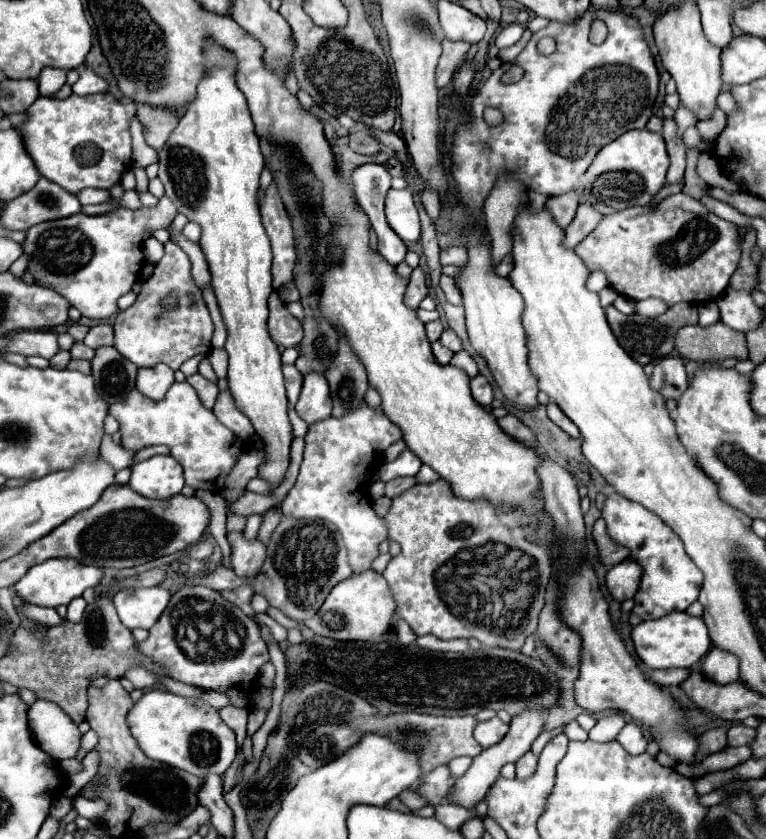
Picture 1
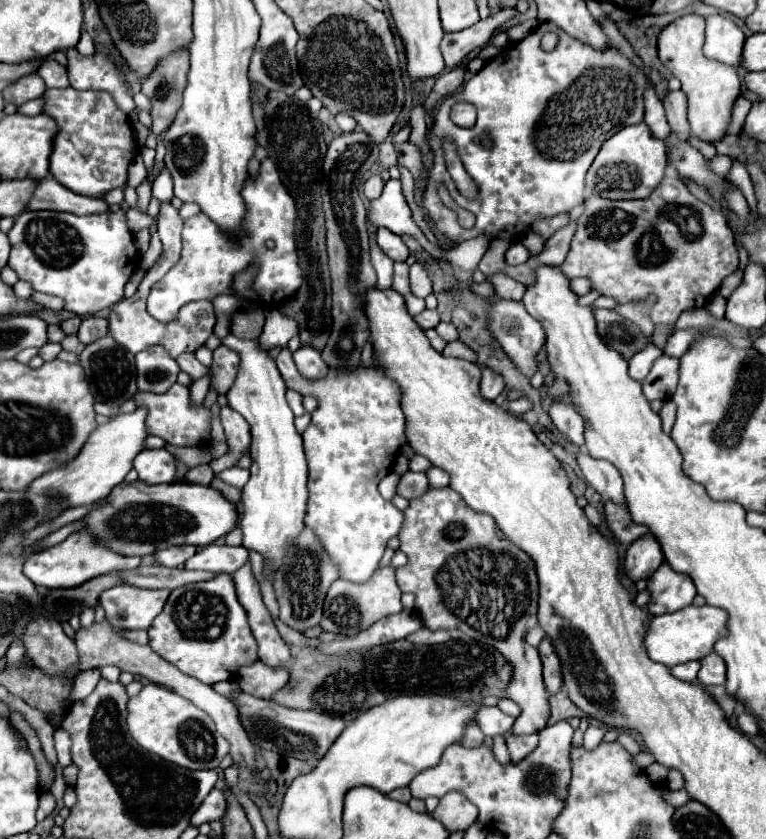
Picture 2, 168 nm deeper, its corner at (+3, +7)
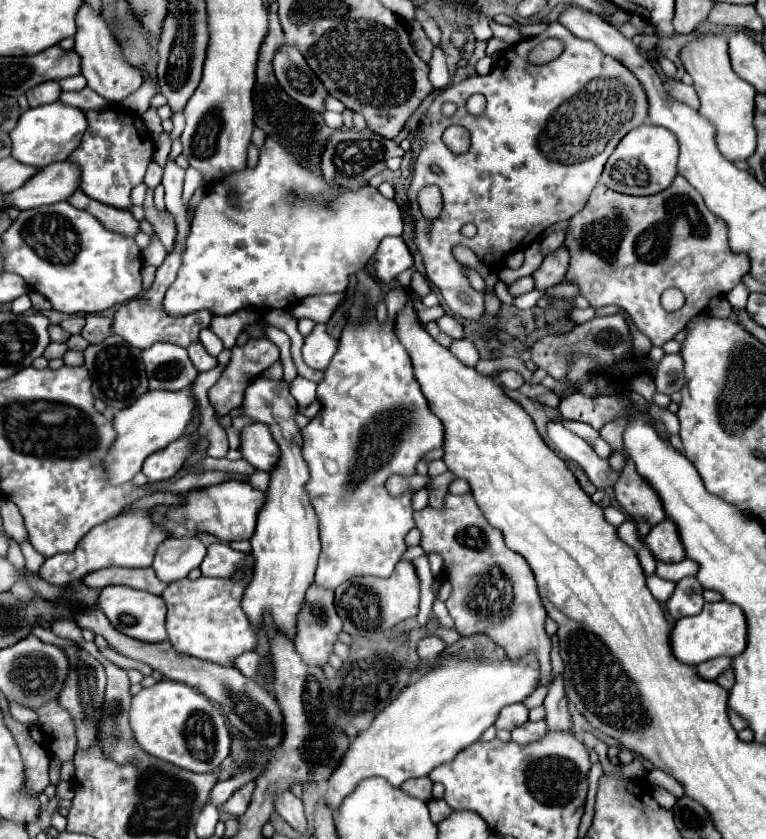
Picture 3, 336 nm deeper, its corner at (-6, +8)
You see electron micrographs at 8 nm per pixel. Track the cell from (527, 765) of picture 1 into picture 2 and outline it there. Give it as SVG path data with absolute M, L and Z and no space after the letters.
M507 733L505 735L505 743L511 755L511 761L521 761L521 757L527 757L535 747L537 747L537 735L515 735L515 733Z

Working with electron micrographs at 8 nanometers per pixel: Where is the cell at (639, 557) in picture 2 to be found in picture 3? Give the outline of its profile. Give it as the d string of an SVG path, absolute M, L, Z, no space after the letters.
M664 520L646 534L646 546L650 548L652 556L660 562L680 562L684 560L684 548L678 538L678 530L672 520Z

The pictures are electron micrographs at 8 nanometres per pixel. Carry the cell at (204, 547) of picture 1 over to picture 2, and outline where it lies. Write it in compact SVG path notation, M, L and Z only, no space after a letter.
M177 545L177 547L157 551L153 557L163 567L181 567L189 557L195 555L195 551L197 549L193 545Z

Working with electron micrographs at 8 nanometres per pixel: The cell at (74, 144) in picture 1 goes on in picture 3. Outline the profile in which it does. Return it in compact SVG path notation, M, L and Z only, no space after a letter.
M108 106L102 110L86 110L84 114L88 128L82 136L82 144L68 158L74 160L82 172L80 190L102 204L128 210L132 206L130 190L142 182L146 166L152 160L154 142L148 136L142 118L132 112Z

